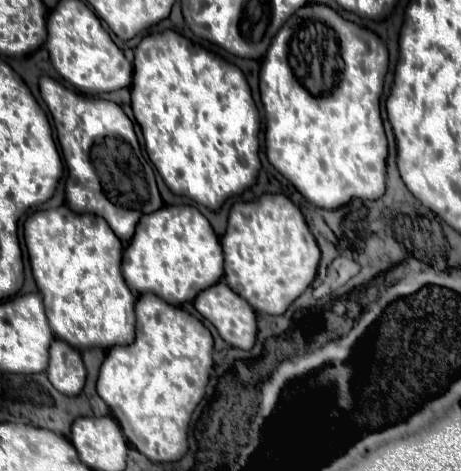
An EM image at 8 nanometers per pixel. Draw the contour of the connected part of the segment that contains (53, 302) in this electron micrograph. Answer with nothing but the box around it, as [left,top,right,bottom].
[25,205,135,349]

